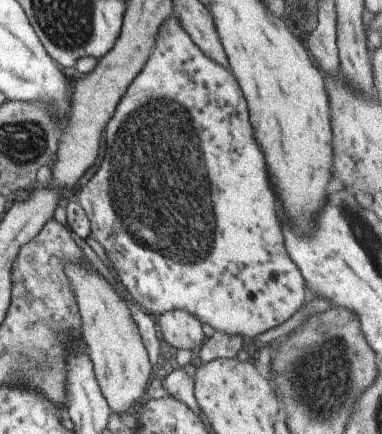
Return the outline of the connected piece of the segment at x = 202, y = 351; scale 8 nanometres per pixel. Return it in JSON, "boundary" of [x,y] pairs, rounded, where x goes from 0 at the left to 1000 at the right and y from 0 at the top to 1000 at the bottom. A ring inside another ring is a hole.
{"boundary":[[[565,763],[510,813],[510,834],[550,836],[565,827],[613,827],[636,800],[636,786],[626,774]]]}

